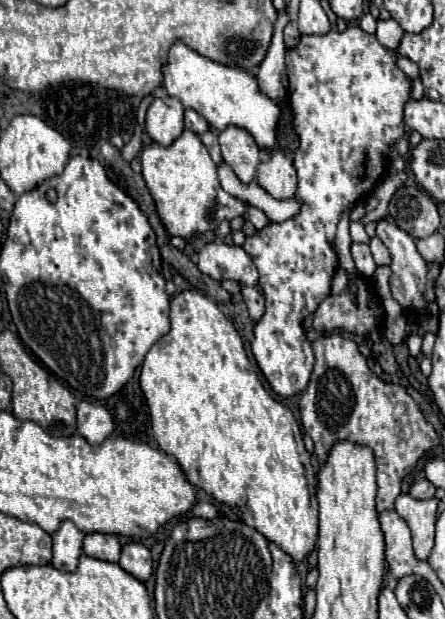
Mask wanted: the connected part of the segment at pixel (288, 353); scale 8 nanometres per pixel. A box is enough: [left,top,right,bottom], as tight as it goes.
[243,26,411,398]

